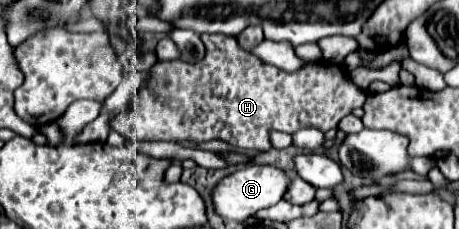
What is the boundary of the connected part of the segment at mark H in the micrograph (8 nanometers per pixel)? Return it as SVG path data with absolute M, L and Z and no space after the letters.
M201 34L207 54L199 64L183 62L157 62L153 78L139 90L139 102L133 110L121 112L111 120L111 128L117 130L127 140L165 140L165 142L193 142L201 144L207 140L225 140L233 146L245 150L267 152L271 150L271 130L293 134L301 126L317 126L321 130L331 130L341 118L351 114L355 108L363 108L367 94L353 84L349 72L339 64L327 62L307 62L297 72L283 72L277 66L263 64L251 52L239 48L235 36L225 34Z

